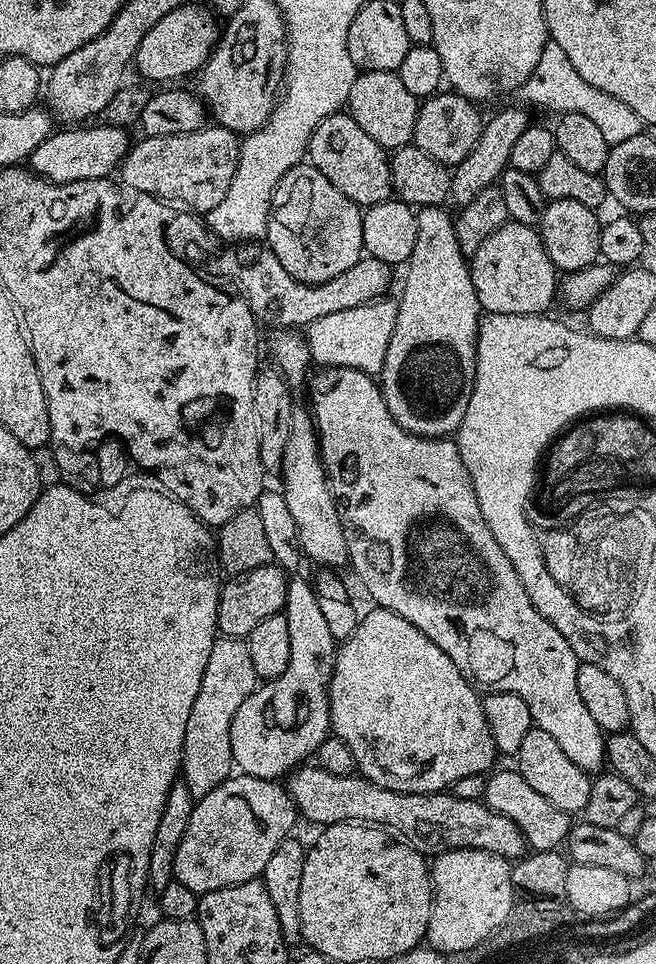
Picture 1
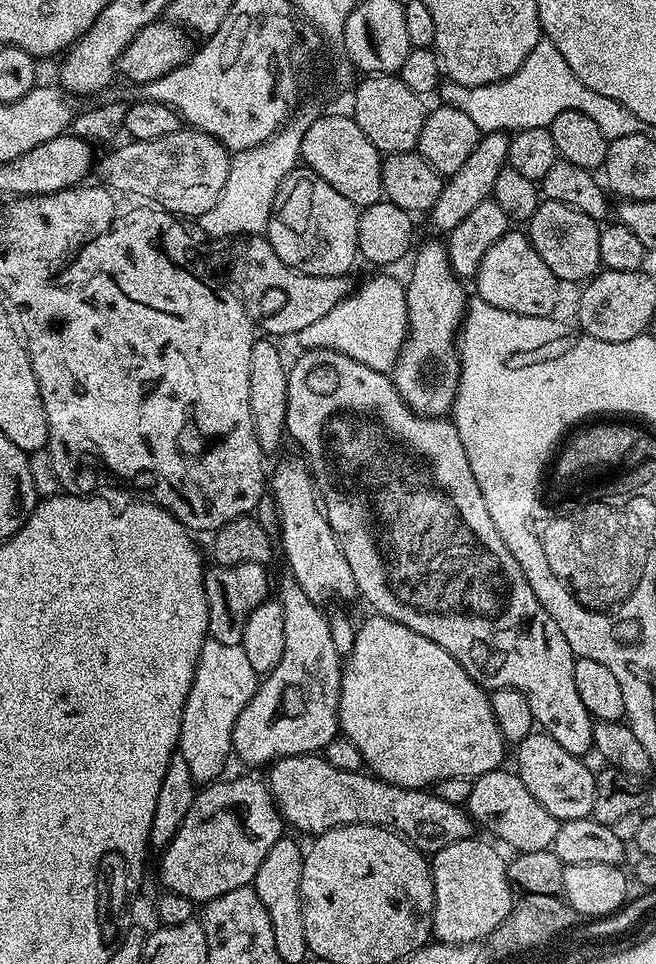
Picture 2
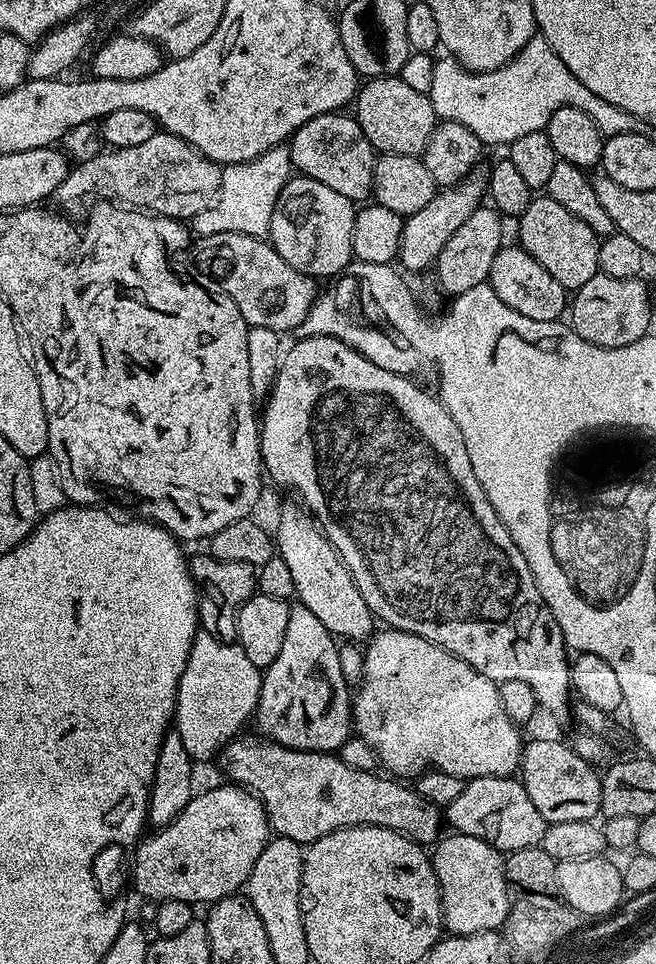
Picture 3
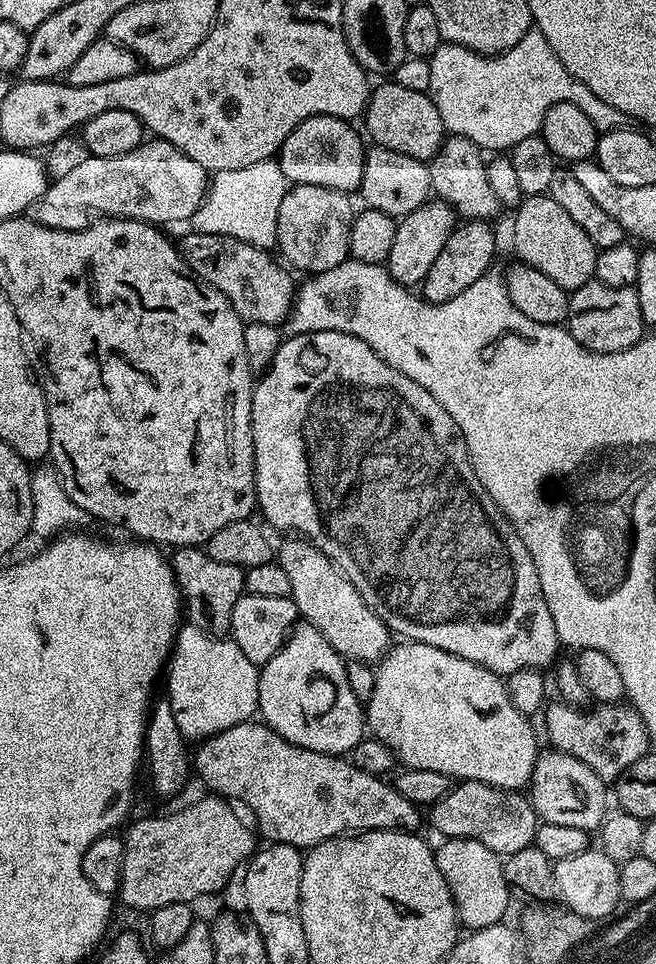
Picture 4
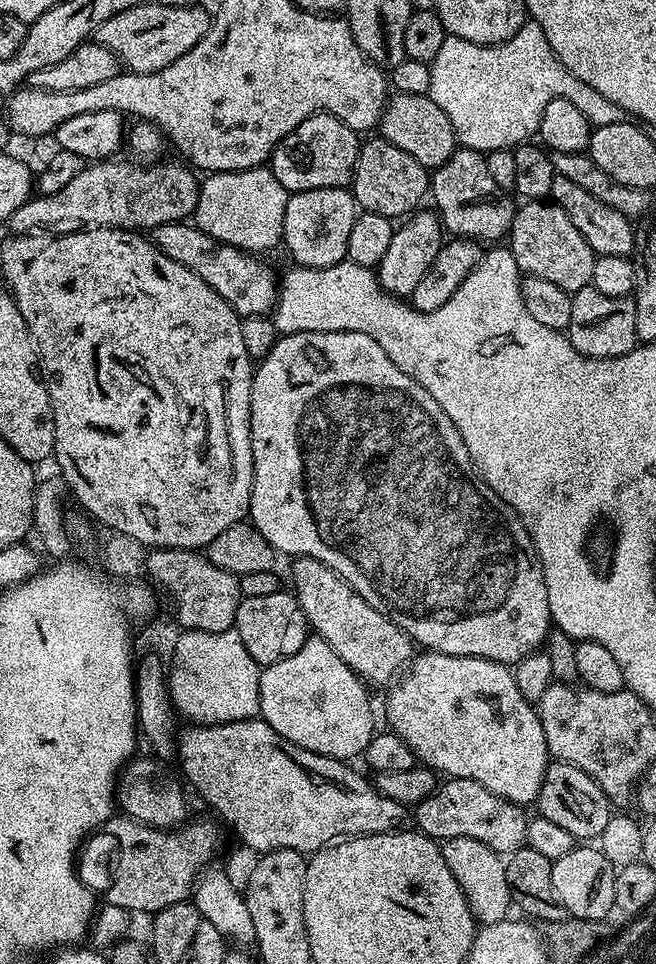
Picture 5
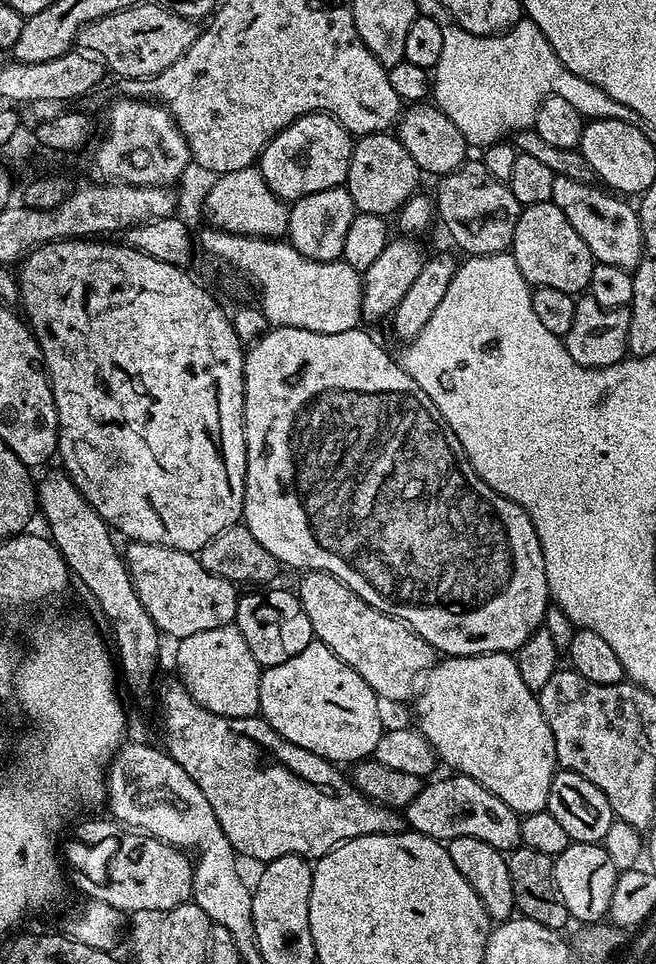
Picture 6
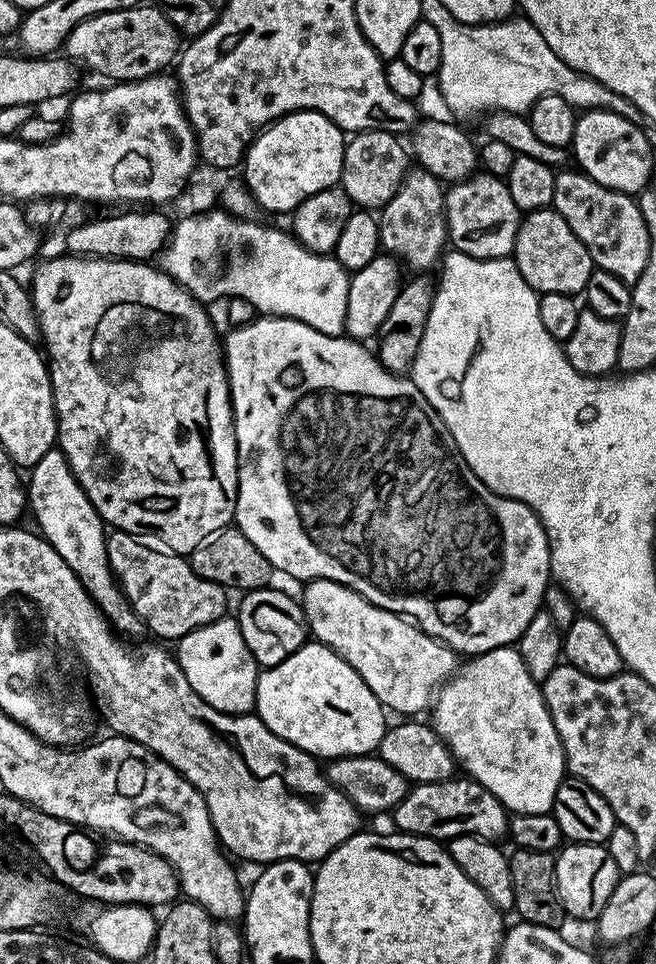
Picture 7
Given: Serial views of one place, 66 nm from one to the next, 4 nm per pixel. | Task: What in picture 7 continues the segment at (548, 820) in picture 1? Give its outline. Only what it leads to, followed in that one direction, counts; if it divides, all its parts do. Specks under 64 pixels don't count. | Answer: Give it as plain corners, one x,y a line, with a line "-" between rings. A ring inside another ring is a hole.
453,778
450,780
439,780
433,784
418,784
409,787
406,798
398,802
398,806
393,808
390,813
390,819
393,820
395,827
401,832
408,832
411,836
429,836
432,840
447,842
454,839
455,836
481,836
483,840
500,842
508,836
508,821
510,813
507,808
486,790
477,780
471,778

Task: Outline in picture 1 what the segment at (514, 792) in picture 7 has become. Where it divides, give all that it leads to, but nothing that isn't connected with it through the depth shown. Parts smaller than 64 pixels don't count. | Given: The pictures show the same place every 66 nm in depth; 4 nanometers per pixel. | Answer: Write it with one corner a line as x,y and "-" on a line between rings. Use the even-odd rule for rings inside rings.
375,606
370,614
358,620
357,628
350,634
348,640
339,645
336,661
332,667
332,677
328,683
328,709
330,710
331,735
342,738
342,742
346,742
346,746
350,746
350,750
354,754
356,772
365,780
374,782
386,790
394,790
402,794
443,792
451,789
452,784
458,782
458,778
470,778
487,773
493,767
491,764
498,759
496,743
490,734
490,726
484,713
481,693
477,691
471,680
467,680
460,673
458,666
454,666
454,662
450,662
448,655
442,650
438,650
438,646
434,646
434,642
430,642
430,638
426,634
422,634
422,630
418,630
418,626
410,626
410,622
406,622
406,618
394,614
388,608

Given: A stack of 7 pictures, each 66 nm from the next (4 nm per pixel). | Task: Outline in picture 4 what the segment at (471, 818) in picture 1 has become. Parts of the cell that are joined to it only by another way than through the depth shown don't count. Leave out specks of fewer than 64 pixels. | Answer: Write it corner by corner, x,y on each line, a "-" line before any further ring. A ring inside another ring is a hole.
245,722
234,726
230,730
224,730
217,734
217,736
209,736
207,740
203,741
199,745
200,748
195,749
194,752
194,772
200,775
200,780
205,784
209,793
215,794
221,798
227,798
229,801
237,802
236,800
244,800
246,807
252,811
252,816
256,819
255,827
260,827
259,835
263,837
265,841
273,844
289,844
295,848
301,850
307,850
312,848
316,844
321,844
327,840
331,840
337,836
343,836
345,834
355,834
357,832
381,832
387,828
393,830
399,830
401,832
416,832
419,829
420,824
420,812
421,809
410,802
410,798
402,798
402,794
398,794
395,783
389,782
387,779
375,776
374,774
366,774
361,768
357,768
352,763
351,759
341,758
338,756
327,756
321,752
315,752
314,750
306,750
302,746
294,746
290,742
286,742
286,738
282,738
278,735
273,728
269,728
267,724
263,722

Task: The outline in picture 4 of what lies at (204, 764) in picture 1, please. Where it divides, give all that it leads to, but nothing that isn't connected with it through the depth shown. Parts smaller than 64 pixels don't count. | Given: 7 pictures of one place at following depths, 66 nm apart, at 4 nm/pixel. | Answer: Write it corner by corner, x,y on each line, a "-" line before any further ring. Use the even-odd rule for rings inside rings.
191,622
185,623
176,633
166,680
167,676
166,698
185,741
203,742
209,736
217,736
224,730
251,721
257,715
260,668
250,662
242,650
238,650
231,638
213,636

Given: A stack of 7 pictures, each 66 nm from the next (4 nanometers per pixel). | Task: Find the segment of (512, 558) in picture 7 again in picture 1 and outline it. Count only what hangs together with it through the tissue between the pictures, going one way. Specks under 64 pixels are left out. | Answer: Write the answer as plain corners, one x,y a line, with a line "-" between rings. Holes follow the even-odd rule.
334,368
329,372
320,370
320,373
315,376
316,373
311,377
307,388
309,387
308,392
312,395
312,404
310,403
312,423
315,424
316,434
320,438
320,460
324,463
324,472
328,475
328,485
332,488
332,495
338,501
340,521
348,543
351,569
365,583
366,589
370,590
374,604
388,608
394,614
406,618
410,626
418,626
418,630
422,630
422,634
426,634
430,642
438,646
438,650
445,652
450,662
454,662
454,666
458,666
460,673
467,680
471,680
477,689
518,694
518,698
522,698
522,702
530,706
533,725
546,730
546,734
550,734
550,738
558,742
558,746
566,753
566,758
574,762
574,766
589,774
599,773
606,764
604,754
606,733
600,729
598,722
594,722
592,715
586,711
586,706
582,706
576,677
581,661
576,659
574,650
570,650
570,642
566,642
566,638
562,638
562,634
554,630
549,620
542,618
542,614
534,610
534,602
530,602
530,594
526,594
526,586
522,586
522,578
514,574
514,566
510,566
510,558
506,558
502,546
494,542
494,534
490,534
490,526
486,526
486,518
482,518
482,506
478,506
478,498
474,494
470,474
462,462
462,454
458,450
455,439
414,436
402,426
398,426
398,422
386,406
384,395
380,393
379,383
369,373
359,372
353,368

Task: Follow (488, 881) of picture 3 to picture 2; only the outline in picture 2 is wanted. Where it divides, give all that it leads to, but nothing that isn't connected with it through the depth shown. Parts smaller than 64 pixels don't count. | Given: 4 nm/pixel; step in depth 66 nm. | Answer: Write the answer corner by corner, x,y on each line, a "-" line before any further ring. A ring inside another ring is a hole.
479,838
459,840
431,853
430,867
434,882
432,936
439,943
458,945
487,941
510,914
514,889
508,880
505,857
500,857
501,849
492,844

